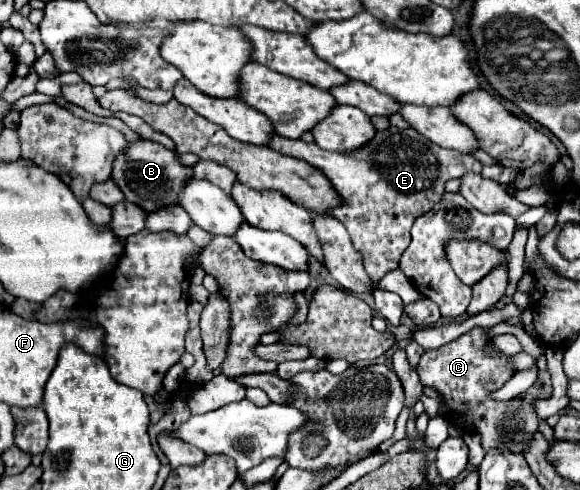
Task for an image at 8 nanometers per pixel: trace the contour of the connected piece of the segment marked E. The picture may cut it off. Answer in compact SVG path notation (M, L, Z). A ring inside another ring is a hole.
M388 127L386 131L378 131L376 137L366 143L362 149L358 151L350 151L350 153L336 153L336 151L322 151L316 143L304 143L302 139L286 139L276 135L270 143L270 147L278 153L302 159L314 167L318 167L336 187L336 191L342 197L342 205L334 209L334 217L338 221L344 223L344 227L348 229L354 249L362 253L364 257L364 267L366 273L370 275L372 281L380 281L386 273L398 269L400 257L406 251L406 247L410 245L410 229L416 221L416 217L424 215L426 211L432 211L434 205L442 199L444 195L444 185L448 179L460 179L460 175L466 173L480 173L482 171L482 163L470 155L462 155L458 151L450 151L450 149L442 149L434 143L430 143L430 139L426 139L424 135L420 135L414 129L398 129L398 127Z

